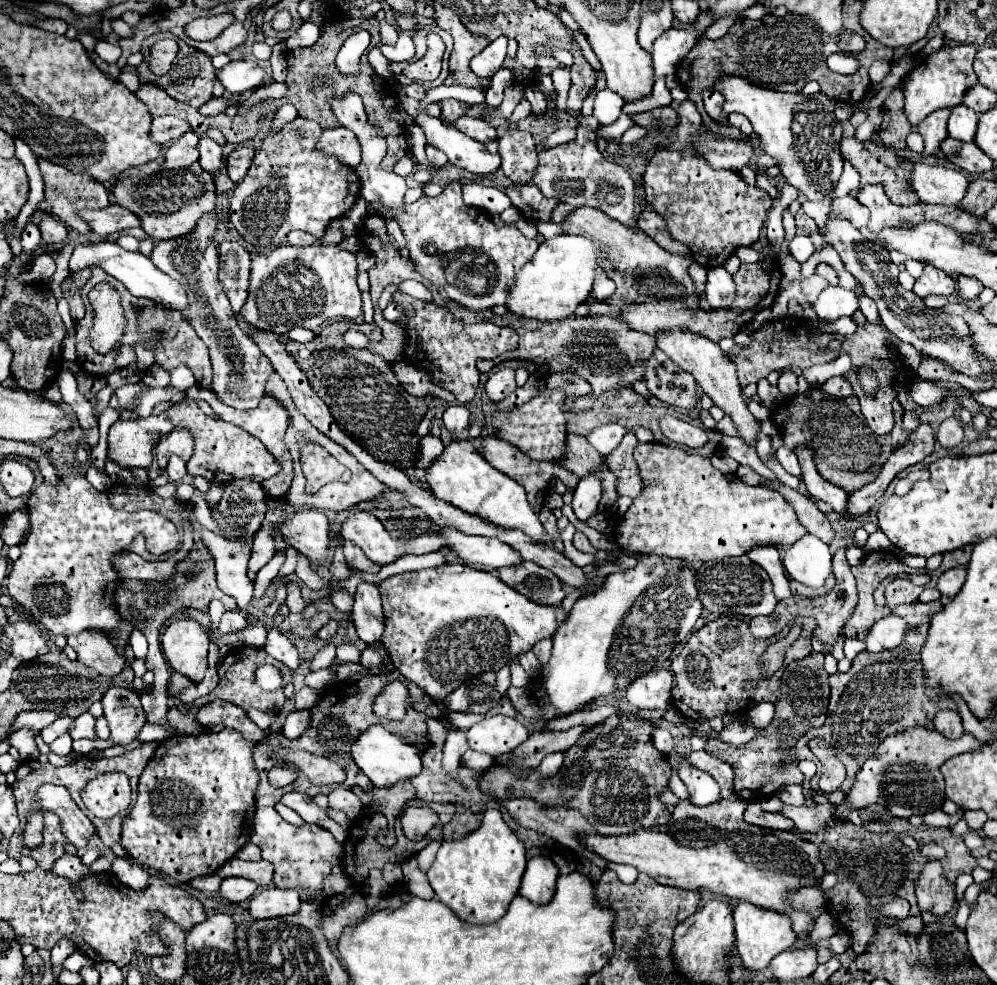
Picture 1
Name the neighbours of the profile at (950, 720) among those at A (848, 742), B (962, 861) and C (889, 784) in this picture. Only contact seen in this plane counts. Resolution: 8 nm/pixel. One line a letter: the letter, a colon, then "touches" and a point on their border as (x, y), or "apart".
A: touches (942, 711)
B: apart
C: touches (947, 736)

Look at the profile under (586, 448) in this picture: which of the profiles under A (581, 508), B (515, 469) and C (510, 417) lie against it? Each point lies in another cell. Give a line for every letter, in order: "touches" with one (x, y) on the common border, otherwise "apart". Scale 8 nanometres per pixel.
A: touches (589, 472)
B: touches (570, 470)
C: touches (566, 447)

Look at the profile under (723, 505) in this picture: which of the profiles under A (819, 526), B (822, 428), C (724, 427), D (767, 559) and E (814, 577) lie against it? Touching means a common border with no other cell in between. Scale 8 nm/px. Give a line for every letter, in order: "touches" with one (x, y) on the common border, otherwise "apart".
A: touches (789, 503)
B: apart
C: apart
D: touches (761, 546)
E: touches (797, 540)

